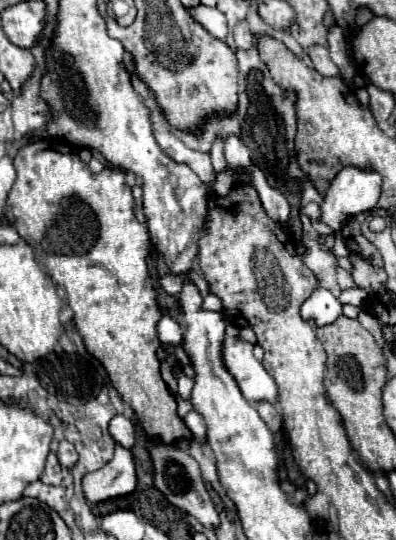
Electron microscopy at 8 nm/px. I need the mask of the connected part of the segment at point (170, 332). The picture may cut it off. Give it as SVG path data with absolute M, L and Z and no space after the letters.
M164 316L158 322L158 338L160 338L162 344L180 346L182 338L184 338L184 330L182 330L182 326L176 320L172 320L170 316Z

